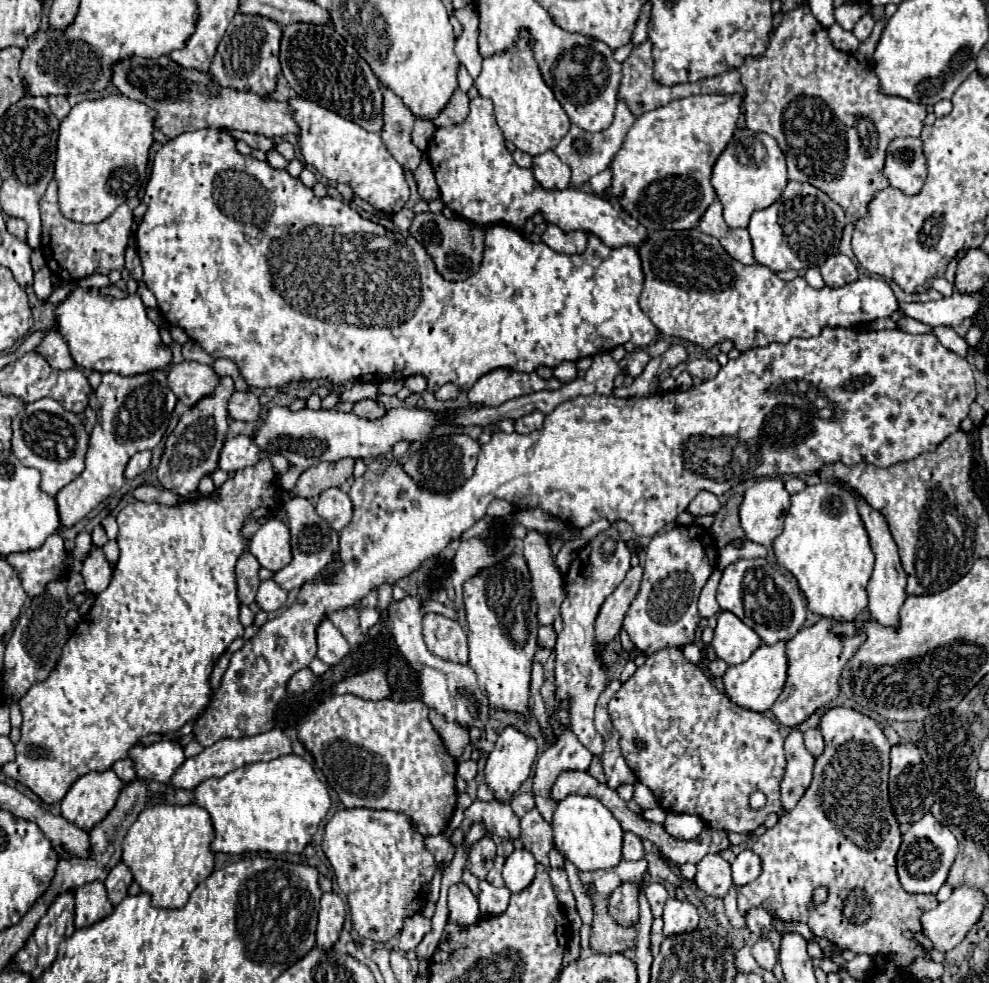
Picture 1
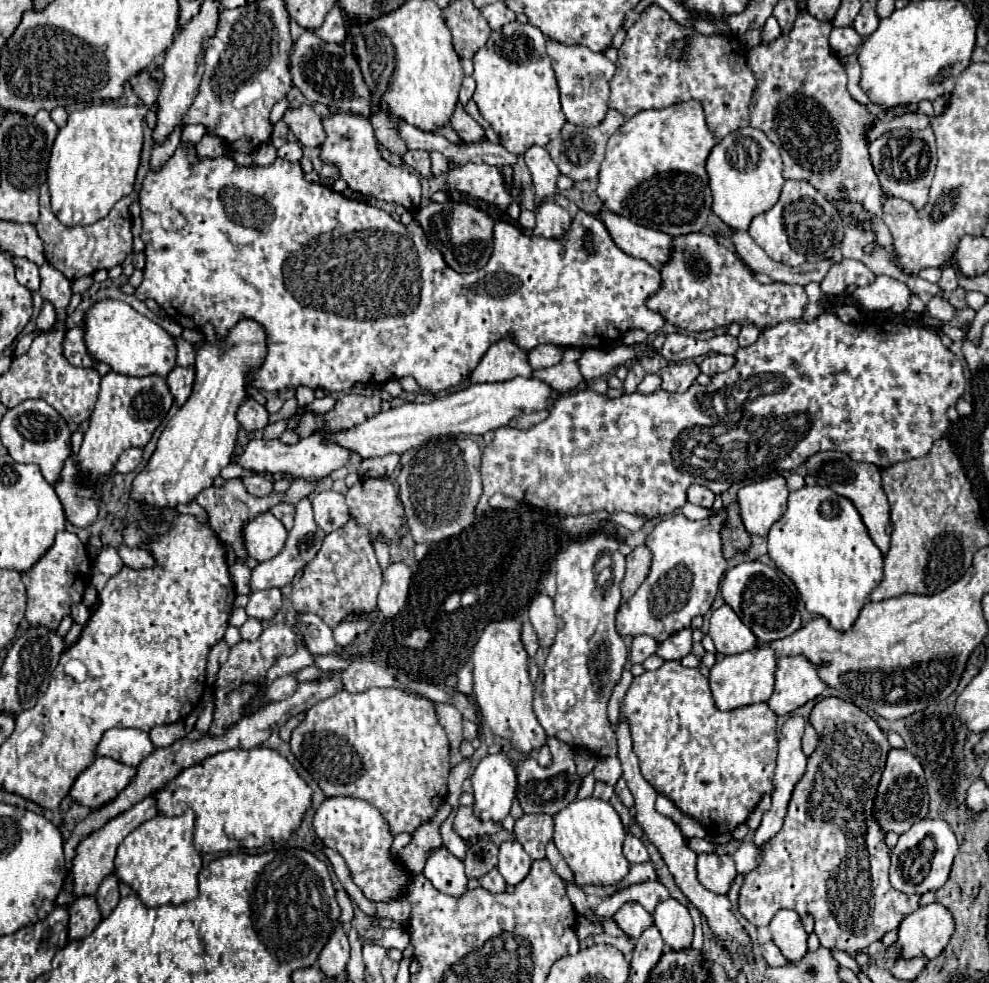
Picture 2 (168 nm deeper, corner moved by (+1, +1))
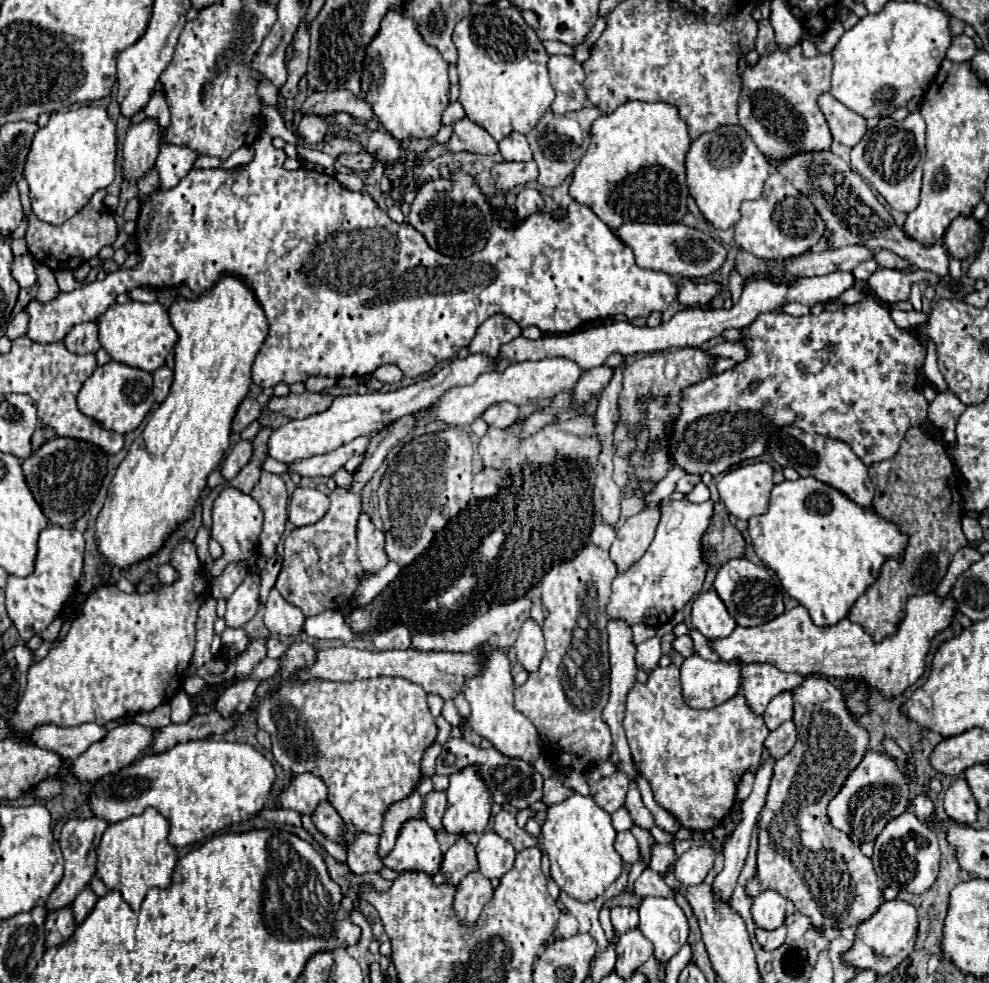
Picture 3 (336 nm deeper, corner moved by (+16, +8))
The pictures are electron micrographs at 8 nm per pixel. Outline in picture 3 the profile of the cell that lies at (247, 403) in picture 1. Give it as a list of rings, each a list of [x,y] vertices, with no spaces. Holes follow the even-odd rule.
[[[246,398],[240,406],[238,406],[238,412],[232,420],[232,432],[242,432],[248,424],[252,424],[254,420],[258,420],[260,416],[260,404],[254,400],[254,398]]]

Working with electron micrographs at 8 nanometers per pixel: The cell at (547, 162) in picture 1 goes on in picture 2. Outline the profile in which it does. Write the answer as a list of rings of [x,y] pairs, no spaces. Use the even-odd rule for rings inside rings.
[[[531,147],[525,153],[525,163],[531,171],[535,185],[535,209],[539,209],[547,199],[557,193],[557,179],[561,173],[555,167],[551,155],[547,155],[545,147]]]

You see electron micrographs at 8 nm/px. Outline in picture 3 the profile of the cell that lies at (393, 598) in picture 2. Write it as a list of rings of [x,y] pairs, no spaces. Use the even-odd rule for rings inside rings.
[[[366,512],[360,514],[356,524],[356,536],[358,536],[358,560],[366,574],[380,570],[388,564],[386,552],[384,552],[384,532],[378,530],[370,516]]]

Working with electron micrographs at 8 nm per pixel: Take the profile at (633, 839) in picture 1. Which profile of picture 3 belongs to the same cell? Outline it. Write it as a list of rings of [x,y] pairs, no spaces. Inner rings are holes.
[[[626,830],[626,832],[618,832],[614,848],[616,848],[616,852],[622,856],[622,860],[624,860],[626,864],[634,864],[634,862],[640,858],[638,842],[636,842],[636,838],[632,836],[630,830]]]

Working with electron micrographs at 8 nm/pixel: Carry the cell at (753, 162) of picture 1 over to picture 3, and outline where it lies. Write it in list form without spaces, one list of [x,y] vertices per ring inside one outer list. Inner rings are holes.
[[[720,126],[714,132],[696,138],[686,154],[686,184],[702,216],[716,228],[728,230],[740,220],[740,204],[758,200],[764,180],[770,176],[768,160],[752,144],[742,126]]]

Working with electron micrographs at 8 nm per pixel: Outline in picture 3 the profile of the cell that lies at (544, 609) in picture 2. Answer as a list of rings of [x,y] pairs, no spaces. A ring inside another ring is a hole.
[[[532,618],[524,622],[514,648],[522,668],[526,672],[536,672],[540,660],[544,658],[544,636],[542,636],[542,628]]]

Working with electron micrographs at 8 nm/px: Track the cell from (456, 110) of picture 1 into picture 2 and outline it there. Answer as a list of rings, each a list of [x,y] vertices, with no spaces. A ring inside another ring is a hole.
[[[457,103],[451,119],[449,119],[449,127],[455,129],[455,133],[465,141],[465,143],[477,143],[485,137],[483,127],[465,111],[465,107],[461,103]]]

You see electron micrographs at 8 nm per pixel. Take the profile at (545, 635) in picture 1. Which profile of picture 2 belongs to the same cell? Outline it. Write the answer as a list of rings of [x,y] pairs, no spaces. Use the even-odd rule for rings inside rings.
[[[523,621],[523,635],[521,637],[523,637],[523,645],[525,645],[529,657],[533,657],[539,649],[539,637],[535,635],[535,629],[531,627],[529,621]]]

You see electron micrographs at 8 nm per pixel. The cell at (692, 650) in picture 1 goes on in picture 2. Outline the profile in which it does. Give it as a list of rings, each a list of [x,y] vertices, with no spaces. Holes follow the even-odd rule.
[[[683,629],[683,631],[675,633],[671,639],[667,639],[665,643],[661,643],[657,649],[657,655],[667,659],[667,661],[671,661],[671,659],[679,661],[691,653],[691,647],[693,647],[691,629]]]

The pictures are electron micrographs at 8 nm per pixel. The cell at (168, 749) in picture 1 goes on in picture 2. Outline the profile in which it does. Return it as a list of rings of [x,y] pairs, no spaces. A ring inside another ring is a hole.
[[[109,729],[97,745],[97,755],[111,757],[129,767],[137,767],[155,751],[149,735],[139,729]]]

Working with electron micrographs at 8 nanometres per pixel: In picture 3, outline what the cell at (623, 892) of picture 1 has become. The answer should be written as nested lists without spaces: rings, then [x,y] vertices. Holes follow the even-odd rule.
[[[616,906],[612,908],[612,926],[616,930],[616,934],[624,934],[632,928],[638,928],[638,910],[636,908],[622,908]]]

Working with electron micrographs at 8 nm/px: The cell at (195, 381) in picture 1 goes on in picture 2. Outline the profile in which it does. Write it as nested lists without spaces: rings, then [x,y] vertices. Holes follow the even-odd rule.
[[[175,367],[169,375],[167,375],[167,383],[169,389],[175,397],[177,405],[183,405],[191,391],[193,391],[193,383],[195,383],[195,369],[193,367]]]

